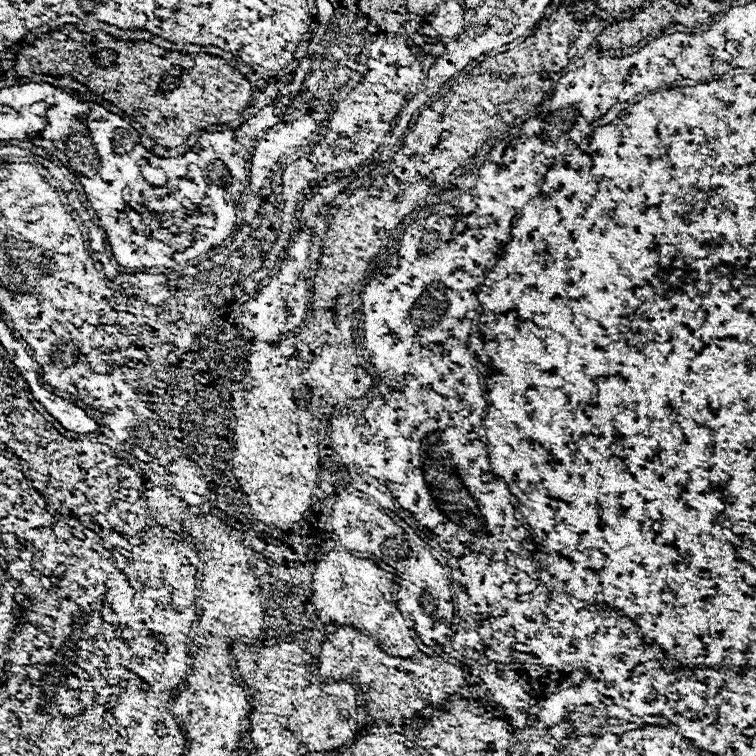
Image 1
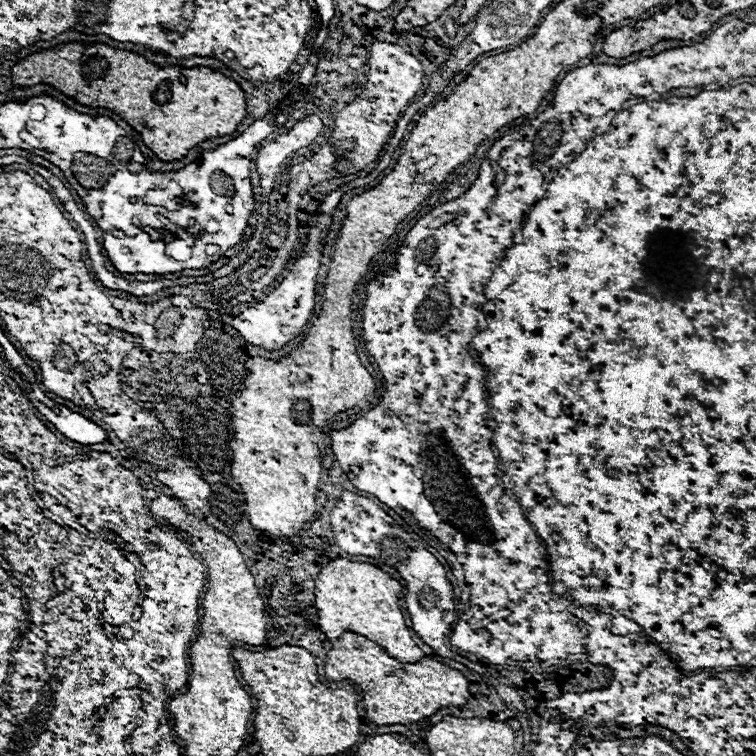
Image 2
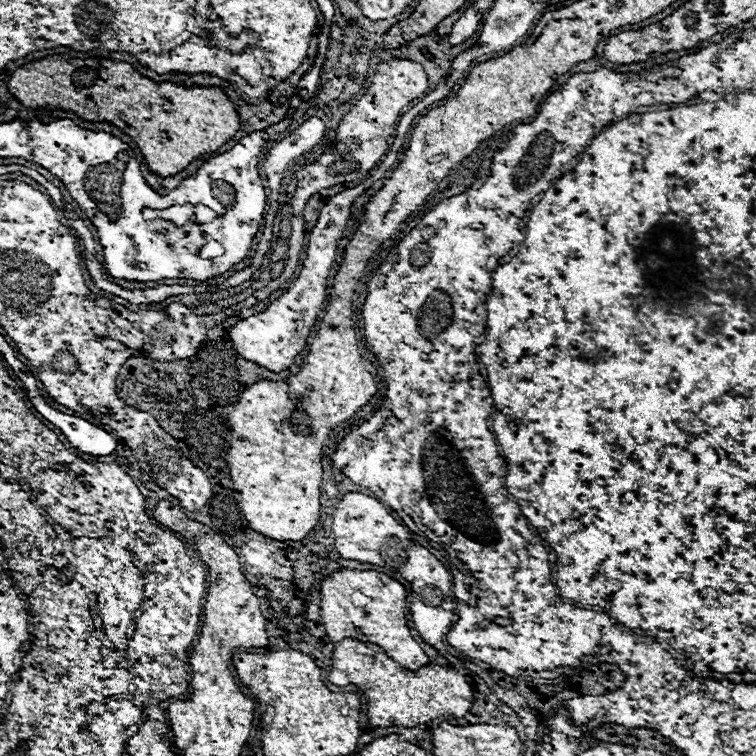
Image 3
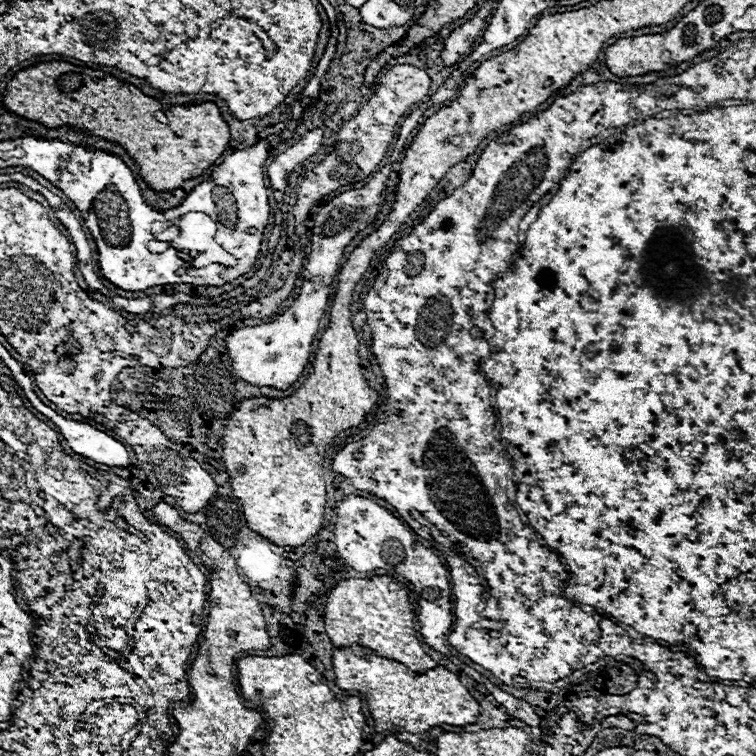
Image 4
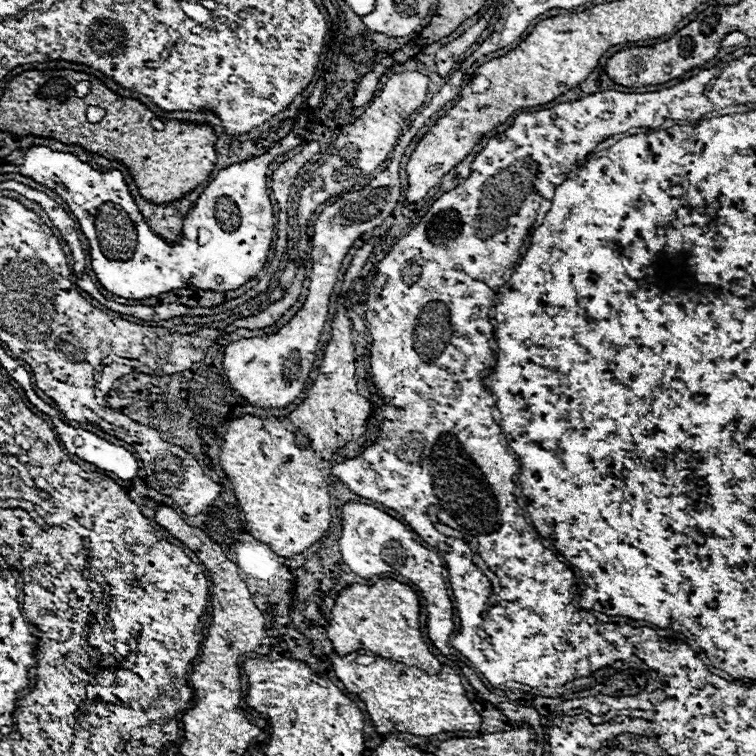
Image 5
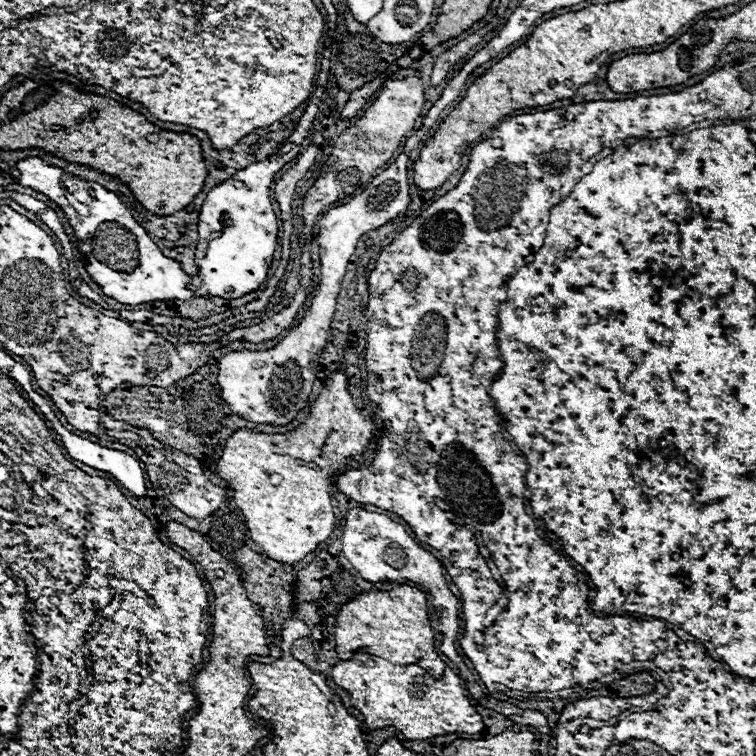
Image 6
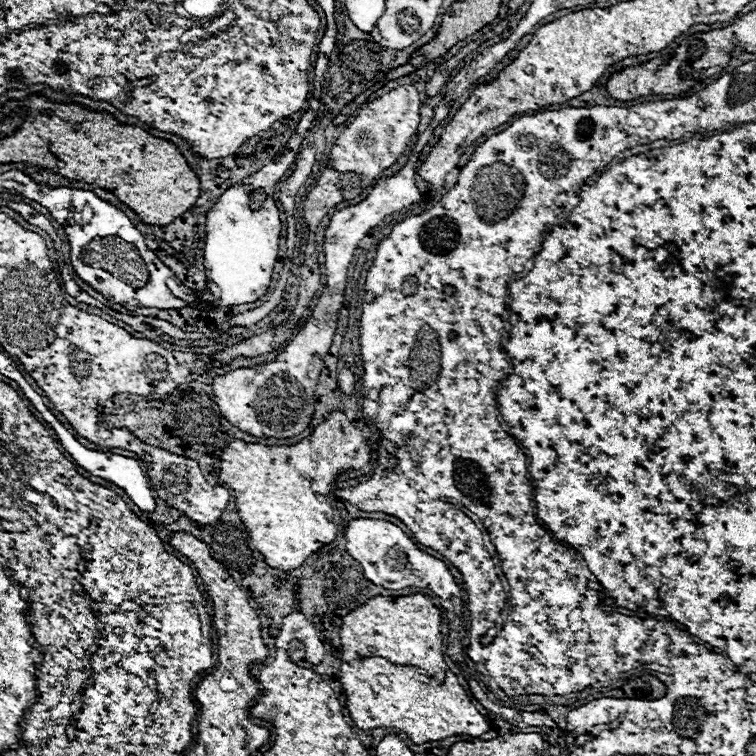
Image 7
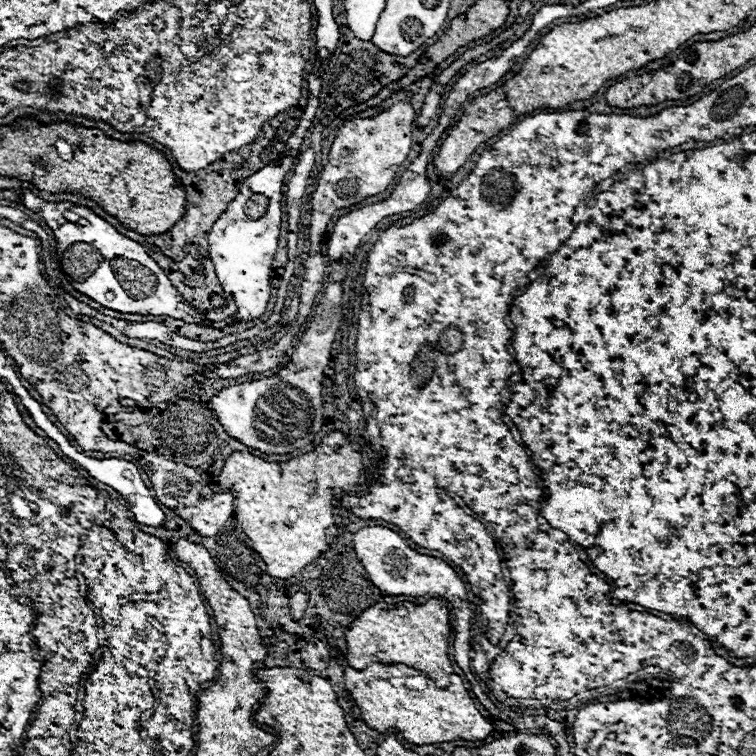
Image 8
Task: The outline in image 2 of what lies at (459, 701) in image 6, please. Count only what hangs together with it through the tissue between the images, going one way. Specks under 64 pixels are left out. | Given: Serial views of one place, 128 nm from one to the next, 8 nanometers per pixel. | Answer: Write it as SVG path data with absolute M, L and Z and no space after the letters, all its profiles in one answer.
M344 632L334 642L334 648L328 652L328 660L324 664L324 676L330 682L352 680L364 692L368 720L378 726L412 724L432 716L440 708L466 706L470 698L470 682L462 676L462 672L440 664L430 656L424 656L416 664L402 664L390 658L382 646L354 632Z

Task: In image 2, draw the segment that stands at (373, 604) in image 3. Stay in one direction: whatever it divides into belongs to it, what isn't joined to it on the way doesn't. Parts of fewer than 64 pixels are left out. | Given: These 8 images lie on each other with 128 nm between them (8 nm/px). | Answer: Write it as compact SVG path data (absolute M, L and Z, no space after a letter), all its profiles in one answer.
M346 558L332 560L316 578L316 608L320 630L336 640L342 632L354 632L378 642L398 662L418 662L424 652L414 644L410 628L404 624L404 614L398 604L404 586L390 574L364 562L350 562Z

